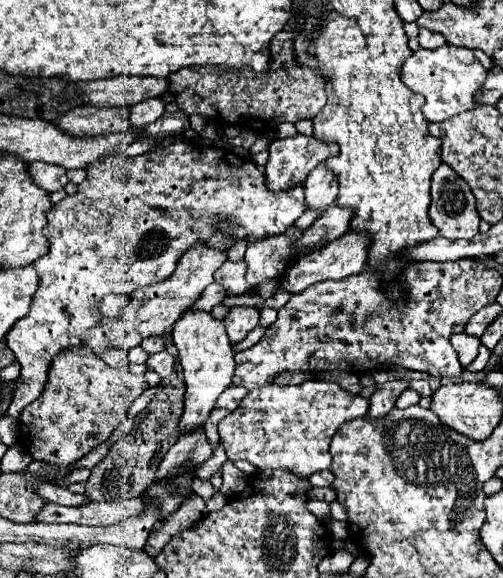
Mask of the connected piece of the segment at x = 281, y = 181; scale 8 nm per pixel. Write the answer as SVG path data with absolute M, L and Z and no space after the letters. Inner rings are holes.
M299 133L289 139L275 139L269 147L269 161L265 165L265 185L269 191L277 191L277 193L299 187L303 185L303 179L331 155L337 155L335 143L319 143L317 139Z

